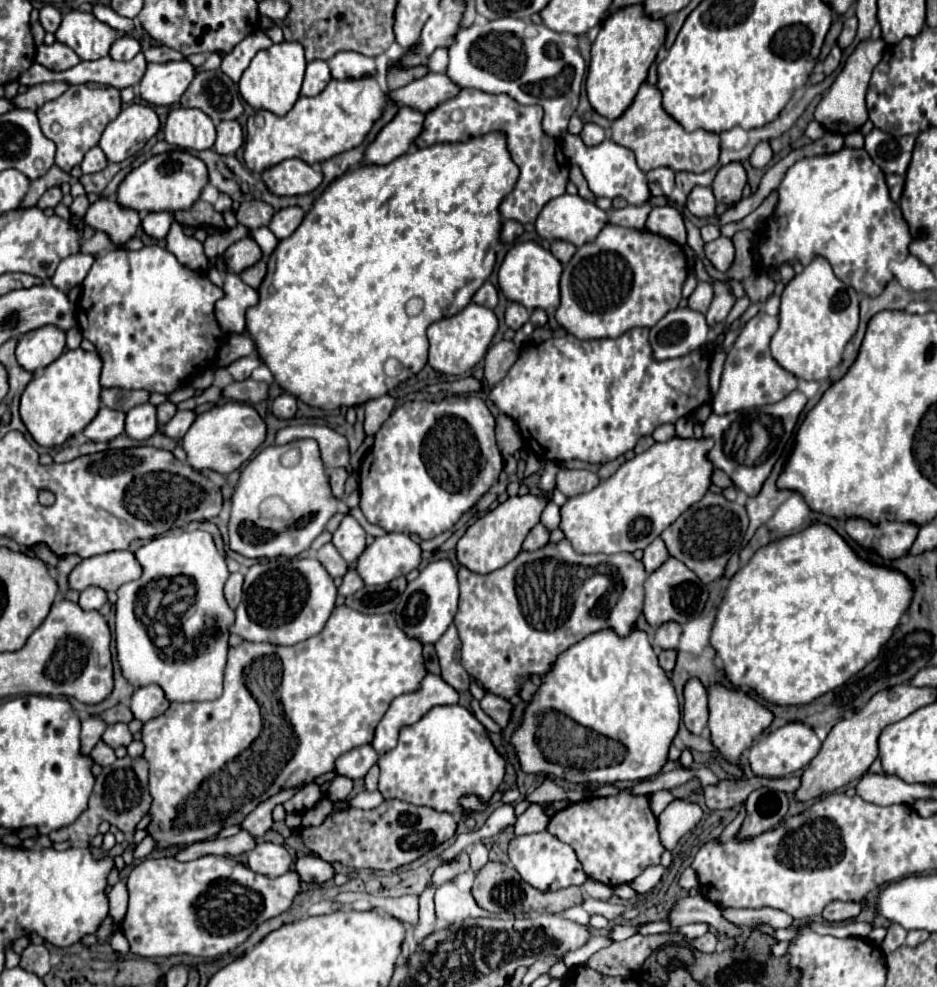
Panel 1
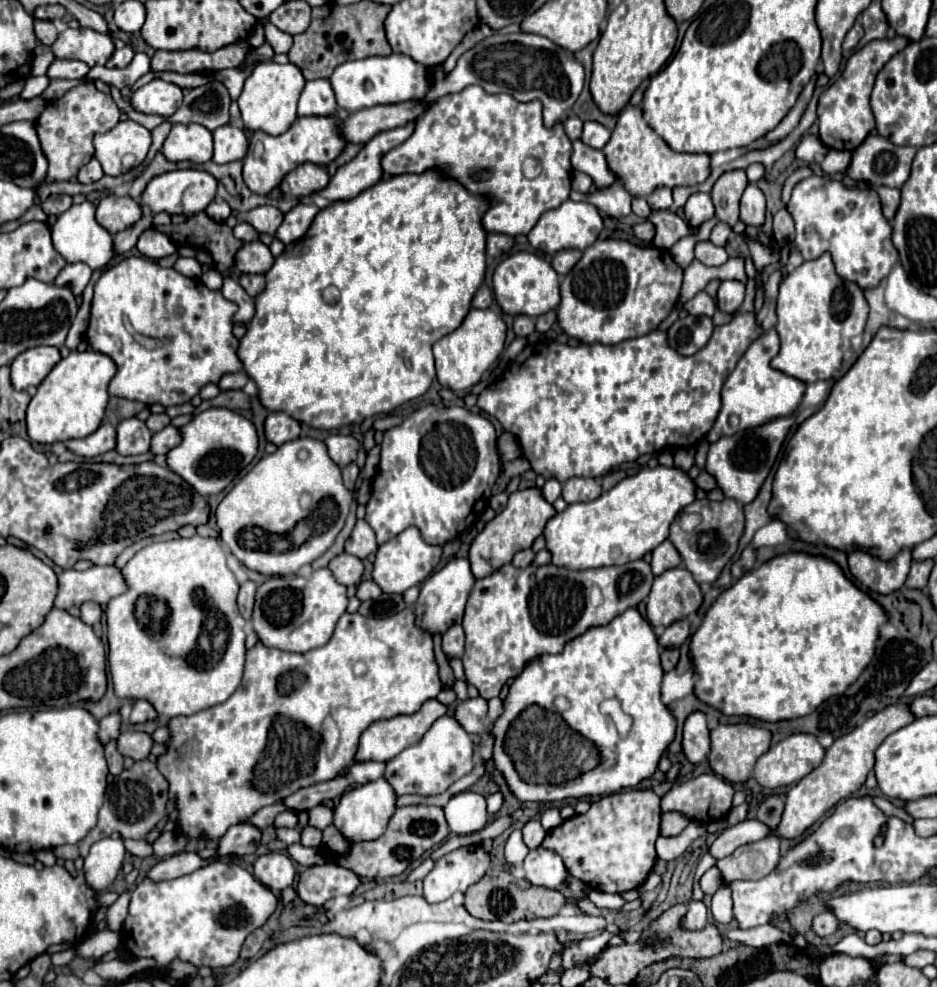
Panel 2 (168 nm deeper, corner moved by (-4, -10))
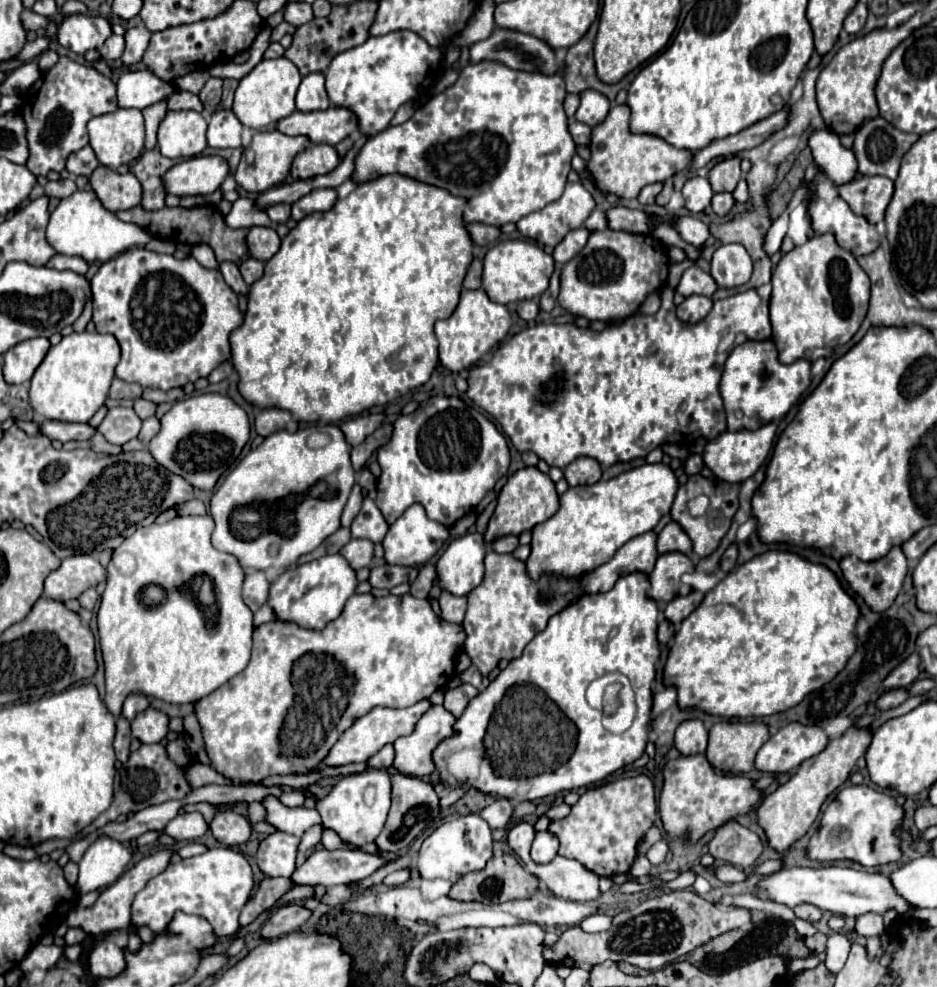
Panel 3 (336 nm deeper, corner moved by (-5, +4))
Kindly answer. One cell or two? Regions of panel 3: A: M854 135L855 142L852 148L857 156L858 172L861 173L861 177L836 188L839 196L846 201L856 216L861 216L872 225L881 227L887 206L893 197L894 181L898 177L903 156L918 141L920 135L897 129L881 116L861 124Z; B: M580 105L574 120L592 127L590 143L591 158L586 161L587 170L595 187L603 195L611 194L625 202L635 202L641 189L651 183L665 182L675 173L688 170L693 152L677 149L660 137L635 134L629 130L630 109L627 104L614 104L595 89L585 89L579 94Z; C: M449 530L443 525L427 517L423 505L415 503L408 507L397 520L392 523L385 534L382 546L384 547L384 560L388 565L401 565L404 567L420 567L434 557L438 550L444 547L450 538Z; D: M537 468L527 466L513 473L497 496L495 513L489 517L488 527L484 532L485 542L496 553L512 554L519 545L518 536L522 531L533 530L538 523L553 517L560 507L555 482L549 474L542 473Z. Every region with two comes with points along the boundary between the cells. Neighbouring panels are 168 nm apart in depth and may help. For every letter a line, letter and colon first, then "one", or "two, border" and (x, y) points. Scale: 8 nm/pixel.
A: two, border (861, 175), (882, 175), (888, 177), (893, 182)
B: two, border (613, 103), (602, 121), (592, 128)
C: one
D: two, border (517, 536), (505, 534), (494, 538), (488, 544)

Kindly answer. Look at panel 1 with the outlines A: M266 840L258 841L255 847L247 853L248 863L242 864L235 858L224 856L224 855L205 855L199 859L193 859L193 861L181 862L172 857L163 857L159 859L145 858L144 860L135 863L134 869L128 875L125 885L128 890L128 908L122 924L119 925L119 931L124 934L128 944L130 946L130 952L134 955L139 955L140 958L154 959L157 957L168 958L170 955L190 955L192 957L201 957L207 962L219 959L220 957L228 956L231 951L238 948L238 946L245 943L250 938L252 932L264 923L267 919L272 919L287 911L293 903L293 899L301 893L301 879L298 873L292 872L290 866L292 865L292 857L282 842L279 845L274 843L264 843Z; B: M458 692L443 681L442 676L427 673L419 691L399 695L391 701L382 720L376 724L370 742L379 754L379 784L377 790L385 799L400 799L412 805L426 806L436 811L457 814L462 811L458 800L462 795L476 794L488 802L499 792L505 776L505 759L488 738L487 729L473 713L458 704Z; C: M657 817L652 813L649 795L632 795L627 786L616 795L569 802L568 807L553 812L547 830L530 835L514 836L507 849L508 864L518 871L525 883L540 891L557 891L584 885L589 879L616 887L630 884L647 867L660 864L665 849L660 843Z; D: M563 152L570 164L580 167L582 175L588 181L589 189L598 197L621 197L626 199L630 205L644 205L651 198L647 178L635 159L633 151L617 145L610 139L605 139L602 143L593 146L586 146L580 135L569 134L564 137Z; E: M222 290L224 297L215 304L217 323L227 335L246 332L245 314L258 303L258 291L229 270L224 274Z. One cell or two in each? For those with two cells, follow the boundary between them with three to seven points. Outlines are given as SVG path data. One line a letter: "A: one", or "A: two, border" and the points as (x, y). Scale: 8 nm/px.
A: two, border (246, 865), (255, 872), (268, 877), (277, 876), (289, 870)
B: two, border (457, 704), (432, 706), (413, 724), (405, 726), (398, 733), (393, 747), (379, 756)
C: two, border (547, 829), (573, 850), (583, 872), (588, 877)
D: one
E: one

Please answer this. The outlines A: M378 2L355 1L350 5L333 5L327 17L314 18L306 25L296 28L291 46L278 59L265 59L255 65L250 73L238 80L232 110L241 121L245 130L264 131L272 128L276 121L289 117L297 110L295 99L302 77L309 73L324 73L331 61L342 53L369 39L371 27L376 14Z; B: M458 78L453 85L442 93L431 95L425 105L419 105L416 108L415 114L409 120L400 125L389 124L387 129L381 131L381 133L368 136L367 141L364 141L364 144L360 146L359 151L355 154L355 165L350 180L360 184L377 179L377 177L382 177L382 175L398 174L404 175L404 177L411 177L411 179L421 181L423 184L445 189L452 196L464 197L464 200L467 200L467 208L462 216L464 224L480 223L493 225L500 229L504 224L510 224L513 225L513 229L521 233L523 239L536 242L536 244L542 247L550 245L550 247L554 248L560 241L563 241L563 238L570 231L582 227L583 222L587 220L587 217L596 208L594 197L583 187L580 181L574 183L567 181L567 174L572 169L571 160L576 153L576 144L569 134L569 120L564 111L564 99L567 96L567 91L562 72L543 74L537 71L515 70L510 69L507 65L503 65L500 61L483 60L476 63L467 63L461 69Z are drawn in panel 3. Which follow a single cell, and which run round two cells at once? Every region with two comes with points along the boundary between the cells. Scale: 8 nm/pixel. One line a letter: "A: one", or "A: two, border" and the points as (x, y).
A: two, border (284, 55), (293, 65), (302, 76)
B: two, border (568, 182), (564, 185), (562, 193), (555, 200), (525, 214), (513, 225)

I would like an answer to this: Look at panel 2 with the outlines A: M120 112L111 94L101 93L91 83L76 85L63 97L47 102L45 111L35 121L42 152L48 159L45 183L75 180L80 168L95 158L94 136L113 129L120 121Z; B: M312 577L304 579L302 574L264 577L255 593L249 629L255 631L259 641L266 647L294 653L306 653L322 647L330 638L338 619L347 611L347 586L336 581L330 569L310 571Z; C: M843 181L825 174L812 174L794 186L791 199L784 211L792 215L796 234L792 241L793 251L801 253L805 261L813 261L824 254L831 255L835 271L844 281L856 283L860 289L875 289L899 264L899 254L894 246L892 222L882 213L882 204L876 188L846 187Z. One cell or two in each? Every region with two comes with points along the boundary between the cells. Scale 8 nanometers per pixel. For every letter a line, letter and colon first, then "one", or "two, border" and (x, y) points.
A: one
B: one
C: one

